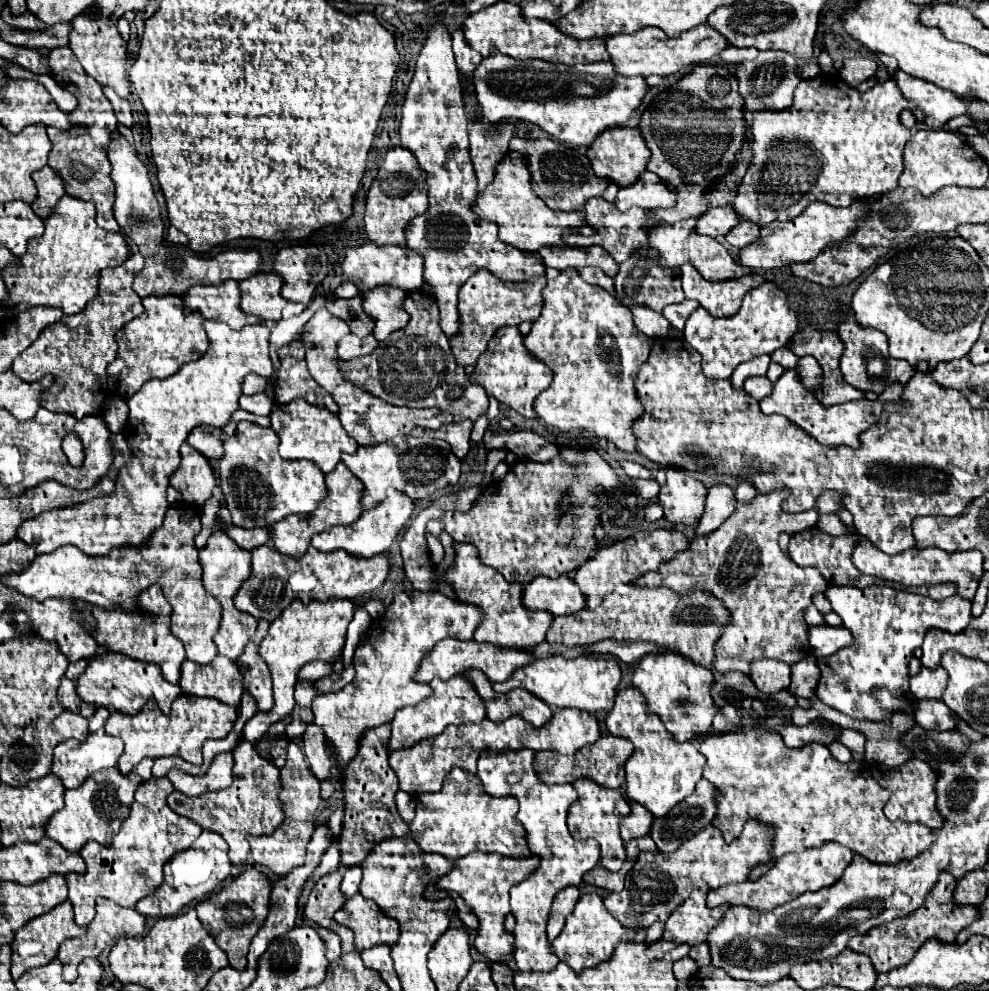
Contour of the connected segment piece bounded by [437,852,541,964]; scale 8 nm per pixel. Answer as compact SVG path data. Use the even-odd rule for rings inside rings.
M471 852L465 858L455 862L455 870L443 876L437 886L441 890L457 892L467 906L473 908L473 914L479 918L479 934L475 936L475 950L483 954L491 964L507 964L509 956L515 950L515 938L511 932L505 930L505 916L511 912L509 906L509 888L523 882L529 874L533 874L539 866L539 856L531 856L525 860L507 858L501 854L487 854L487 852Z

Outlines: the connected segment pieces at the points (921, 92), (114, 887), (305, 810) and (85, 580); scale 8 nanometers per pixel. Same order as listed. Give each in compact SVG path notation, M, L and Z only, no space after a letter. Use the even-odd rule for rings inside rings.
M897 70L893 74L893 82L905 100L917 104L923 110L925 124L929 128L941 128L949 118L967 114L965 104L951 90L941 90L939 86L933 86L921 78L913 78L903 70Z
M151 778L137 788L135 802L131 806L129 816L121 830L113 836L109 846L89 840L81 848L81 856L87 864L87 872L83 874L67 874L69 900L75 910L75 922L79 926L87 926L95 914L95 900L99 896L111 898L121 906L135 906L141 898L153 894L163 882L163 866L165 862L187 850L195 838L201 834L201 828L193 824L193 820L177 816L167 806L167 796L171 794L169 778Z
M289 742L287 748L287 762L281 768L281 782L283 782L283 790L281 790L281 808L285 810L285 820L283 824L269 836L253 836L249 838L251 844L251 854L253 860L257 864L267 866L271 872L285 876L291 870L295 870L297 866L303 864L305 860L305 846L315 830L313 818L315 818L315 810L319 806L319 780L313 776L313 772L309 770L307 758L303 754L303 750L295 744Z
M171 506L165 514L163 526L153 534L153 542L137 554L137 550L113 550L105 558L89 558L75 546L39 554L27 570L1 578L7 586L19 590L27 598L39 602L47 598L75 598L95 604L103 610L121 610L125 614L141 614L139 596L151 586L159 584L167 602L171 604L171 634L185 646L187 658L197 664L209 664L217 650L213 646L213 634L221 624L221 604L203 588L203 568L197 558L197 546L193 538L201 530L199 514L181 506Z

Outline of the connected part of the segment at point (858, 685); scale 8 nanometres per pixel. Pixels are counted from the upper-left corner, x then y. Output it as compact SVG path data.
M829 586L825 590L833 612L843 620L855 636L853 646L839 650L827 658L819 658L821 678L815 694L827 706L857 720L887 720L895 712L915 716L919 704L909 692L909 660L913 650L923 644L929 628L941 628L949 632L965 630L971 618L971 602L961 596L947 600L931 600L905 590L889 586Z

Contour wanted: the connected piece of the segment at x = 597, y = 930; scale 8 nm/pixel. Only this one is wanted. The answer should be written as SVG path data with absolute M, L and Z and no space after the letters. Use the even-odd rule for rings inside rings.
M585 894L579 898L575 910L567 916L565 928L561 930L561 934L553 940L553 952L557 952L557 956L569 964L577 974L581 974L585 968L597 966L605 960L609 960L613 956L613 950L619 942L627 942L627 940L637 940L637 942L645 942L647 946L651 946L653 942L657 942L663 936L665 930L665 922L655 922L649 928L627 928L621 922L617 922L617 918L613 918L609 914L609 910L603 904L603 898L599 894Z

